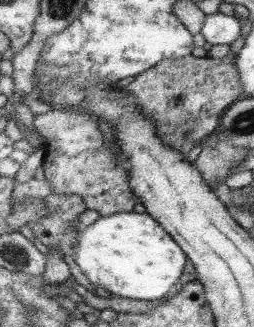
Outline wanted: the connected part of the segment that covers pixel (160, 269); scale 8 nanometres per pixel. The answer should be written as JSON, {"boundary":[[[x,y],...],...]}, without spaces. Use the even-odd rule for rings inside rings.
{"boundary":[[[115,213],[99,217],[89,227],[79,225],[75,231],[73,263],[79,273],[109,295],[137,301],[155,301],[169,297],[173,285],[183,275],[185,255],[147,213]]]}

